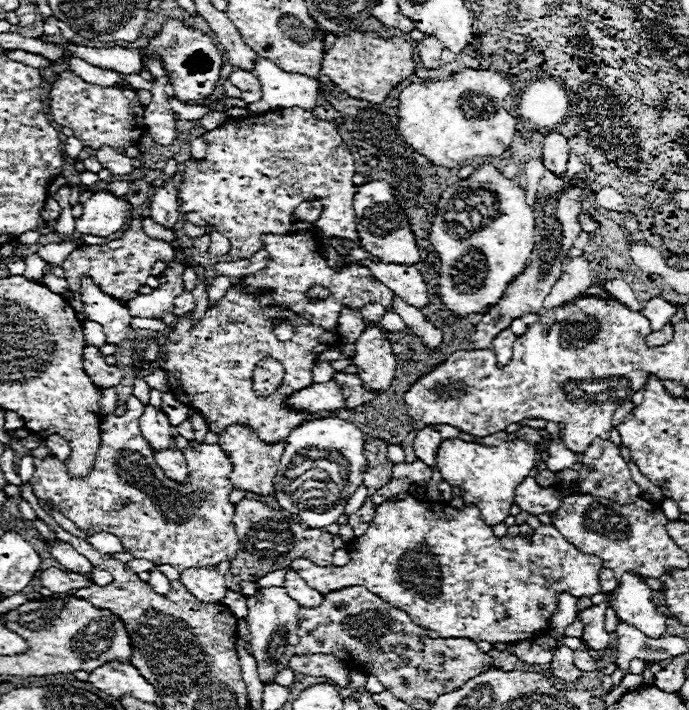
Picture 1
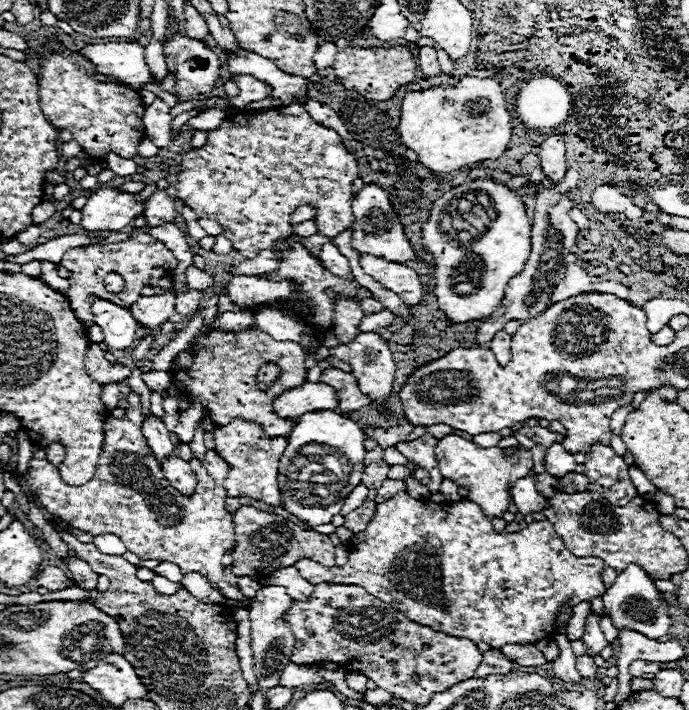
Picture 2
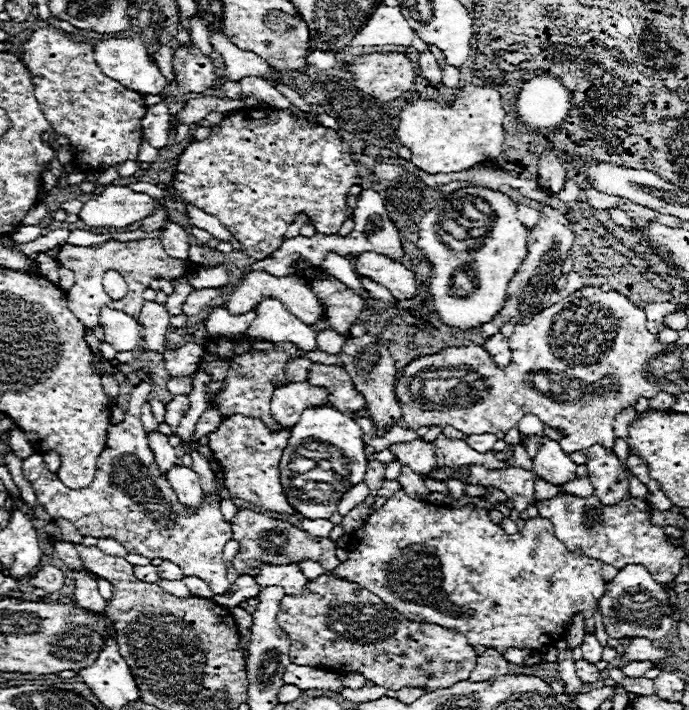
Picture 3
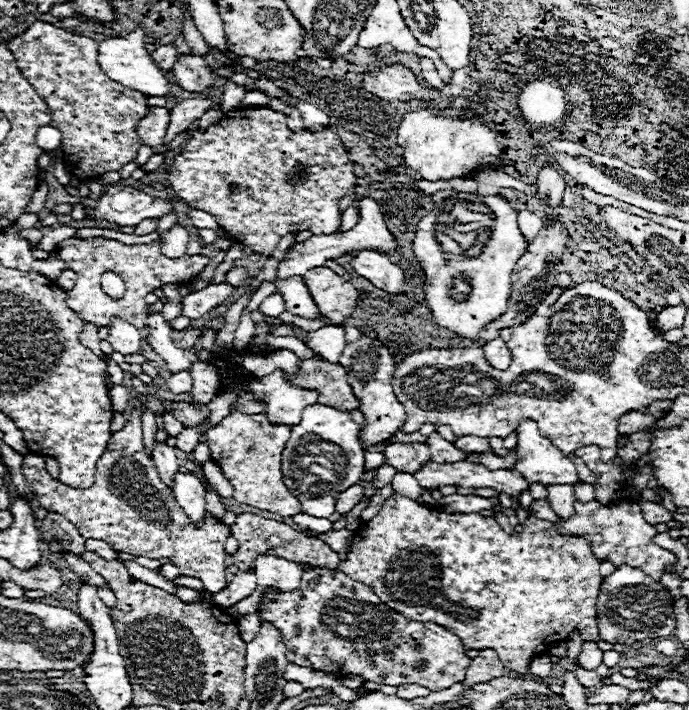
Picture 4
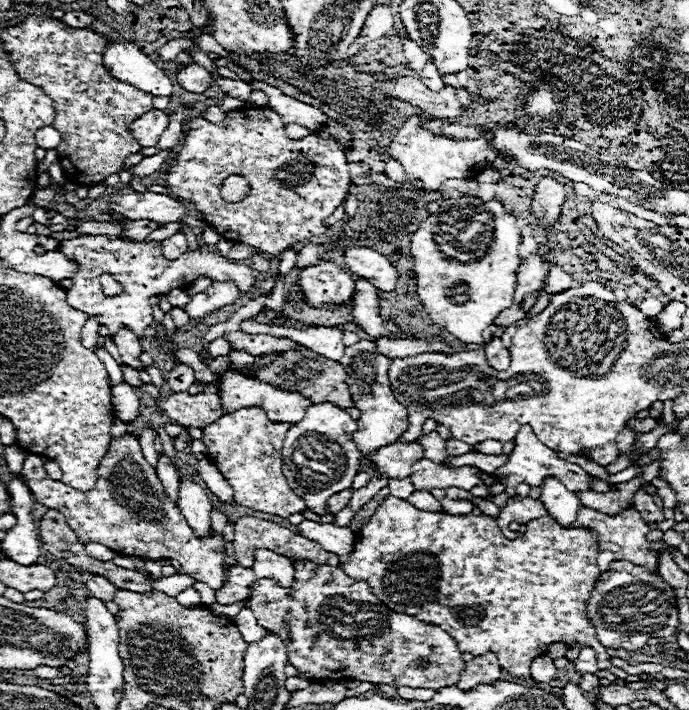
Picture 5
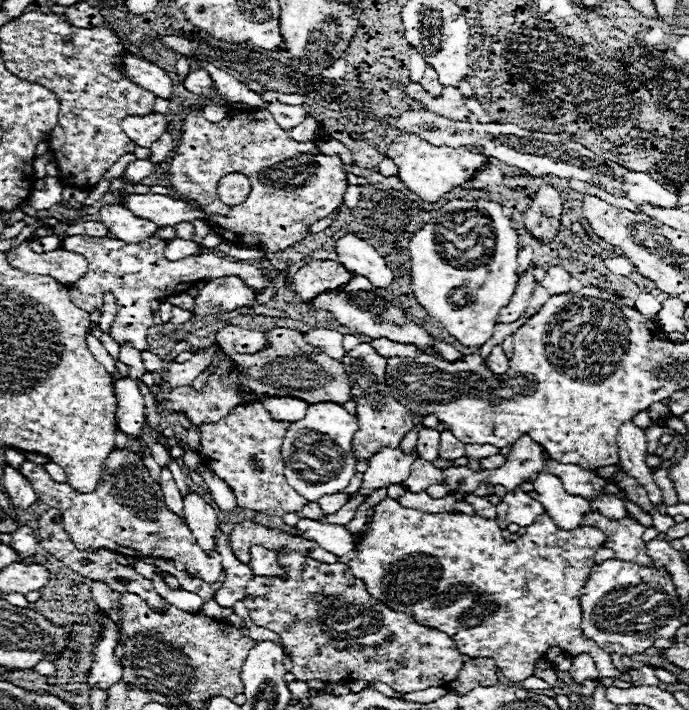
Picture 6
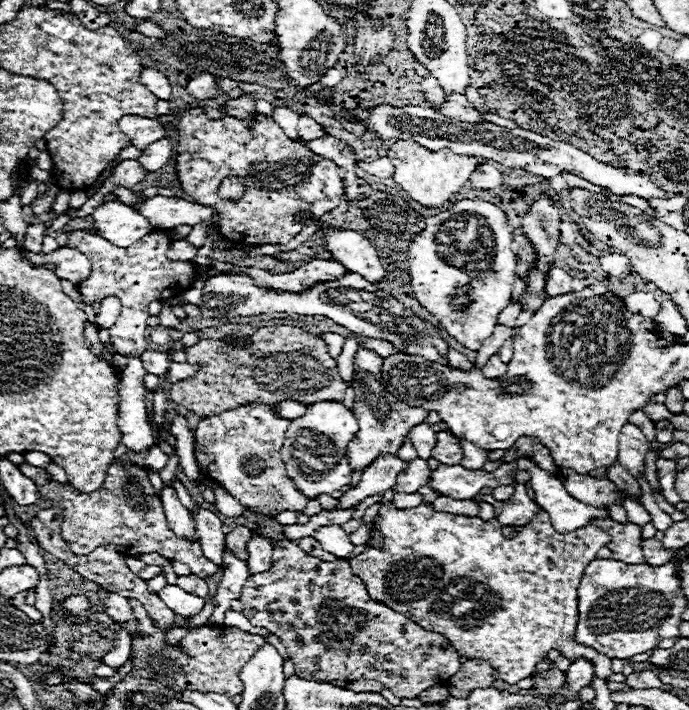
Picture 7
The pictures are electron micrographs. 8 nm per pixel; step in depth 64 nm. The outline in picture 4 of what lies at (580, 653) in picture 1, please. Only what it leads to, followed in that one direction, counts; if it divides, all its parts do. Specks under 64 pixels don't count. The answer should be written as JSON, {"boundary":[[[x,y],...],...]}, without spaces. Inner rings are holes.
{"boundary":[[[576,664],[576,678],[580,680],[580,684],[584,688],[594,688],[602,682],[602,678],[594,672],[594,670],[586,670],[586,668],[580,668],[580,664]]]}

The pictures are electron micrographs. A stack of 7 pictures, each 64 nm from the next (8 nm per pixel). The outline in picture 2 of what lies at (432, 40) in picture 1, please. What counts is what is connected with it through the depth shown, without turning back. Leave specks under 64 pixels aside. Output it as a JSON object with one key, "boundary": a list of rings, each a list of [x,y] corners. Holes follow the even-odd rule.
{"boundary":[[[420,46],[418,48],[418,66],[422,68],[422,72],[426,76],[436,76],[440,74],[440,64],[438,64],[438,56],[436,56],[436,50],[430,48],[430,46]]]}

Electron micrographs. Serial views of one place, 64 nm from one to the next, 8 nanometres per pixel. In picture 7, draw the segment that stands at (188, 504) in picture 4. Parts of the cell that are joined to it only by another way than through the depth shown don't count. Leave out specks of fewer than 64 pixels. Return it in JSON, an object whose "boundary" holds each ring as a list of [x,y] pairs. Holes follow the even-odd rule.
{"boundary":[[[196,506],[196,512],[190,512],[190,514],[194,516],[192,520],[194,520],[194,528],[204,556],[222,566],[222,546],[224,546],[222,522],[214,512],[202,506]]]}

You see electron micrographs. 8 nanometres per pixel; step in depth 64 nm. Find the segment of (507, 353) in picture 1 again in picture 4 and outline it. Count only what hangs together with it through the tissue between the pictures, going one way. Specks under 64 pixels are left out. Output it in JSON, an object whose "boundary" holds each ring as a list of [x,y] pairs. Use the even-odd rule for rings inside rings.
{"boundary":[[[500,336],[494,338],[494,340],[490,340],[490,342],[486,342],[482,348],[484,348],[486,360],[488,360],[494,368],[506,370],[506,368],[510,366],[510,350],[508,350],[506,342],[504,342]]]}

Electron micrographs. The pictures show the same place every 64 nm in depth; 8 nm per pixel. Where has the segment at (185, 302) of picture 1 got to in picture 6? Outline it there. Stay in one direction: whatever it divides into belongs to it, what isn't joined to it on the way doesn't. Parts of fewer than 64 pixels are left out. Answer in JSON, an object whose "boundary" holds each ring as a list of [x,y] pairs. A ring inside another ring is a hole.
{"boundary":[[[236,276],[210,280],[194,298],[194,316],[212,316],[218,312],[230,312],[246,308],[256,300],[256,292],[246,288]]]}

